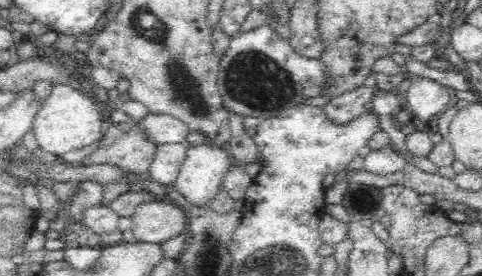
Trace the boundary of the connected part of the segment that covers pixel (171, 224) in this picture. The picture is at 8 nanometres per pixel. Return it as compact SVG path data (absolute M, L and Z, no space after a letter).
M152 201L140 204L131 216L130 230L136 242L162 245L180 234L186 233L187 223L184 211L178 205L166 201Z

